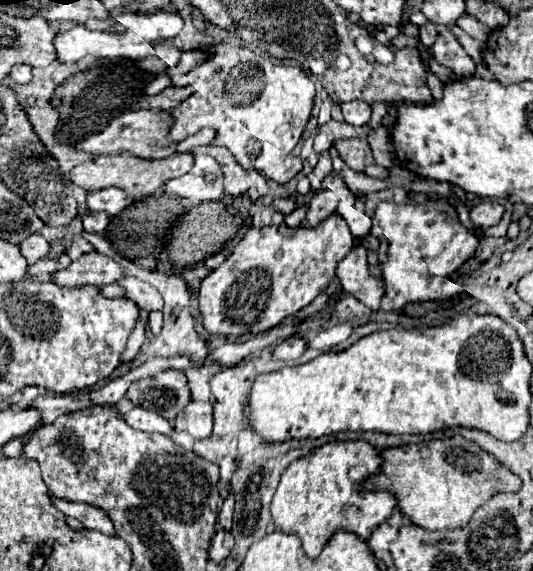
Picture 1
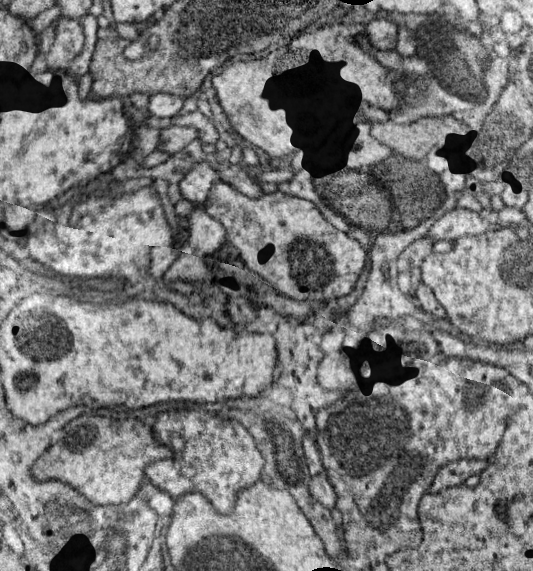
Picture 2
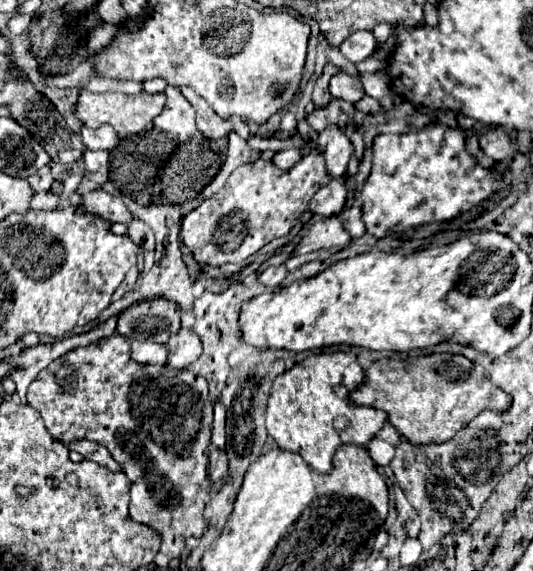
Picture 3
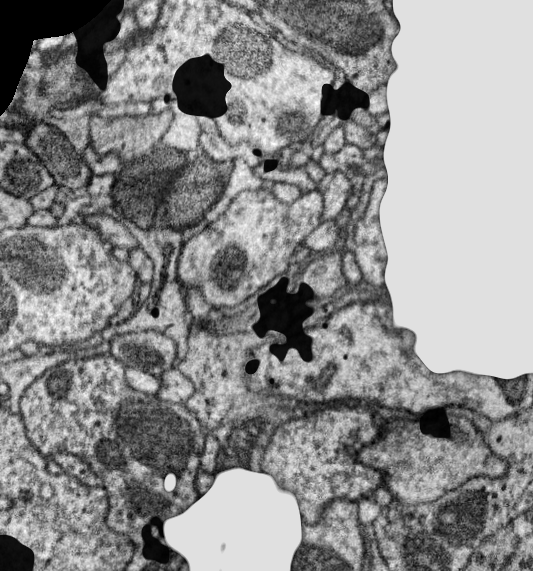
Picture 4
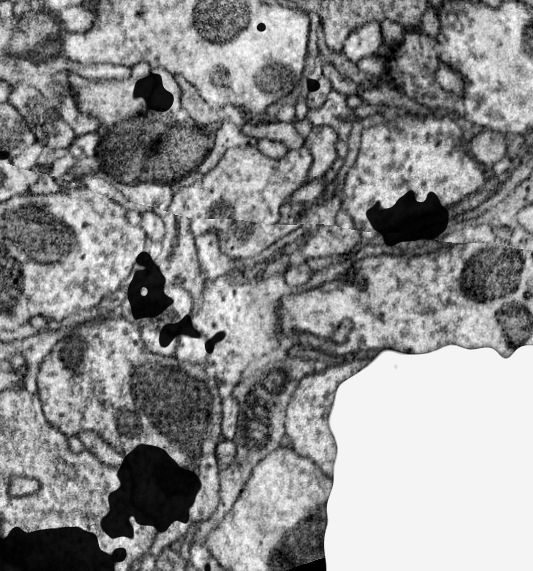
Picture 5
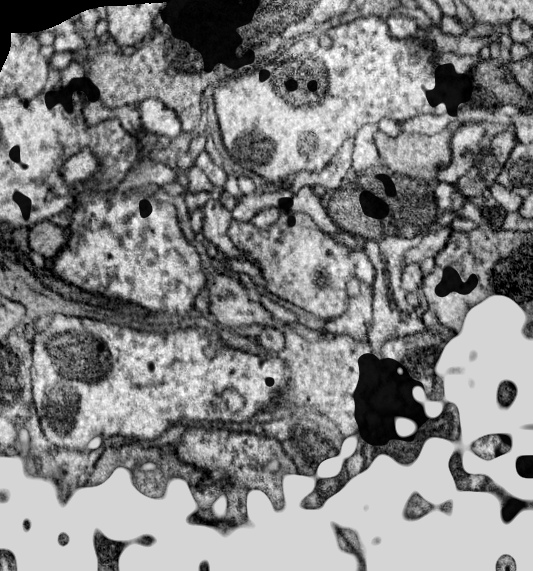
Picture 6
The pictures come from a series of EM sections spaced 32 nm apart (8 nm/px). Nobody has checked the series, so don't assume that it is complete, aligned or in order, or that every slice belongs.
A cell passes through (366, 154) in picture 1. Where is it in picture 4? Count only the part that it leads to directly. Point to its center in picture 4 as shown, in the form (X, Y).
(356, 135)

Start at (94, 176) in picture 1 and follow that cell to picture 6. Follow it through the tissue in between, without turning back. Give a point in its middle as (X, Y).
(420, 157)

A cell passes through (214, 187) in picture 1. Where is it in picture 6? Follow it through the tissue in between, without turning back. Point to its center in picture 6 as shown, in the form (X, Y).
(365, 155)

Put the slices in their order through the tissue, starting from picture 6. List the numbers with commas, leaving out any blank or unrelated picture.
6, 5, 4, 3, 2, 1

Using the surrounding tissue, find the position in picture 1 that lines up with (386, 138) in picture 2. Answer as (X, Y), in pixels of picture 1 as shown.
(174, 173)

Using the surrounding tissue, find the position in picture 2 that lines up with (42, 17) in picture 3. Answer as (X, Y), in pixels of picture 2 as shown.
(479, 45)

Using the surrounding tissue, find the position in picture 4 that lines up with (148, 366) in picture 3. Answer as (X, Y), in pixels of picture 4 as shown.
(138, 392)

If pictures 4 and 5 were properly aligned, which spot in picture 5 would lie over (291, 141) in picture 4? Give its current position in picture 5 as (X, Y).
(275, 95)

